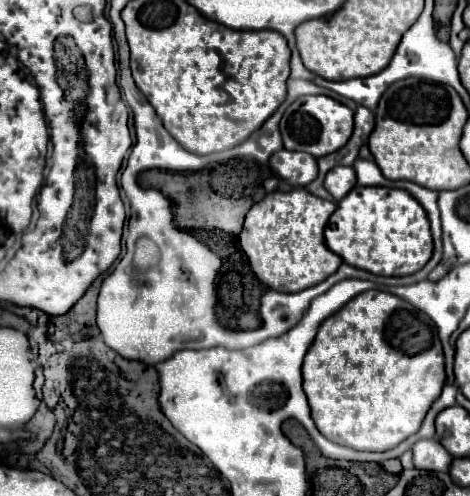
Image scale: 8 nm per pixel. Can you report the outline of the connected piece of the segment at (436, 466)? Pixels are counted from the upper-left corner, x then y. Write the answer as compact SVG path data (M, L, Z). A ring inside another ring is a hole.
M418 440L412 446L412 462L414 466L422 470L434 470L434 472L448 472L452 456L442 448L438 440Z

